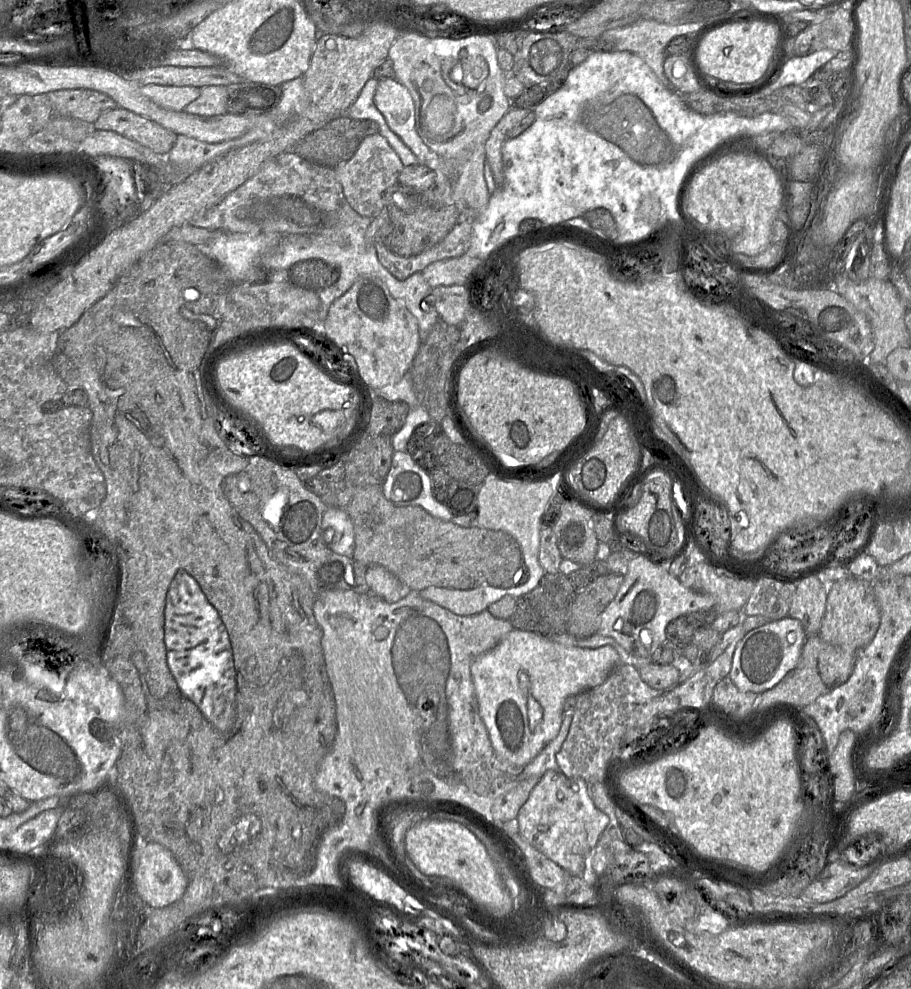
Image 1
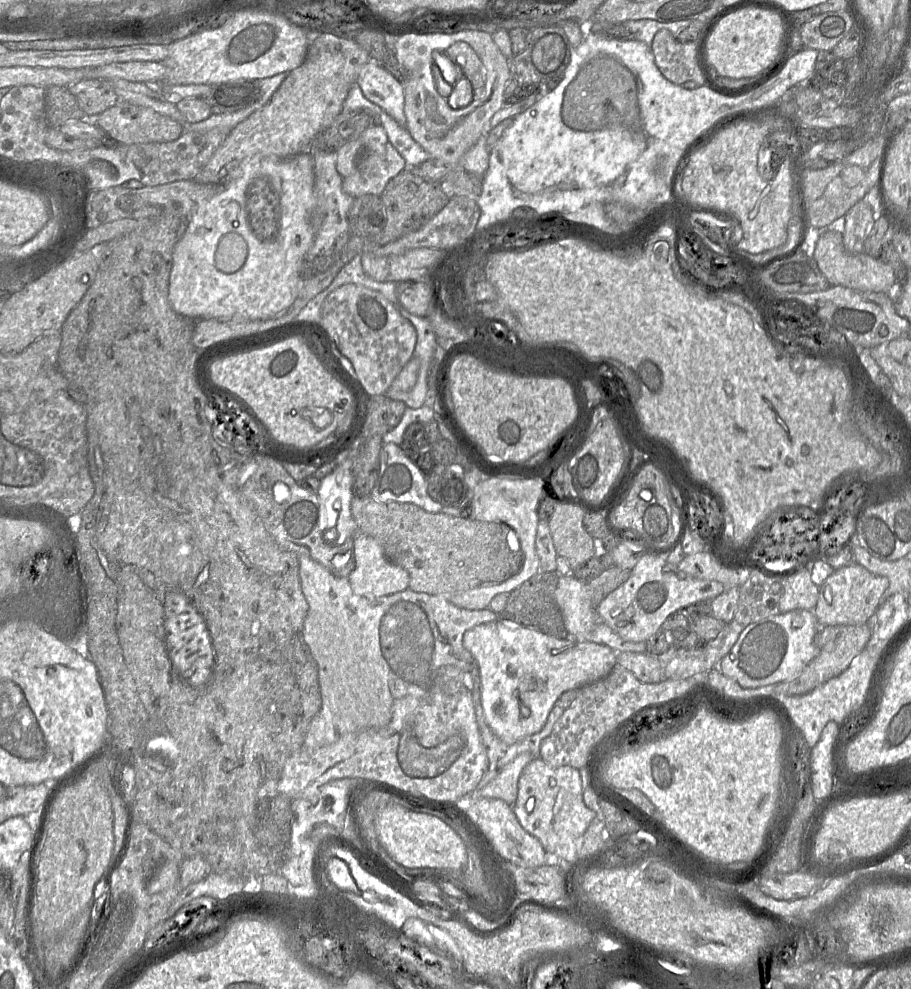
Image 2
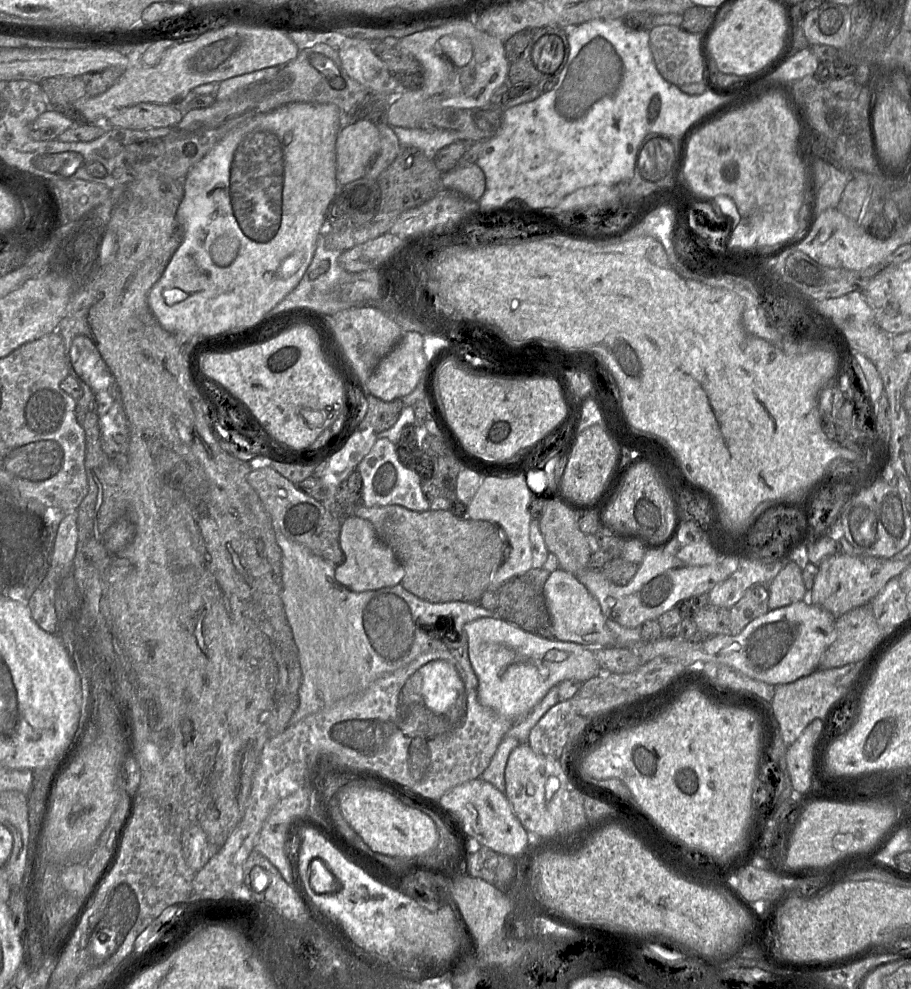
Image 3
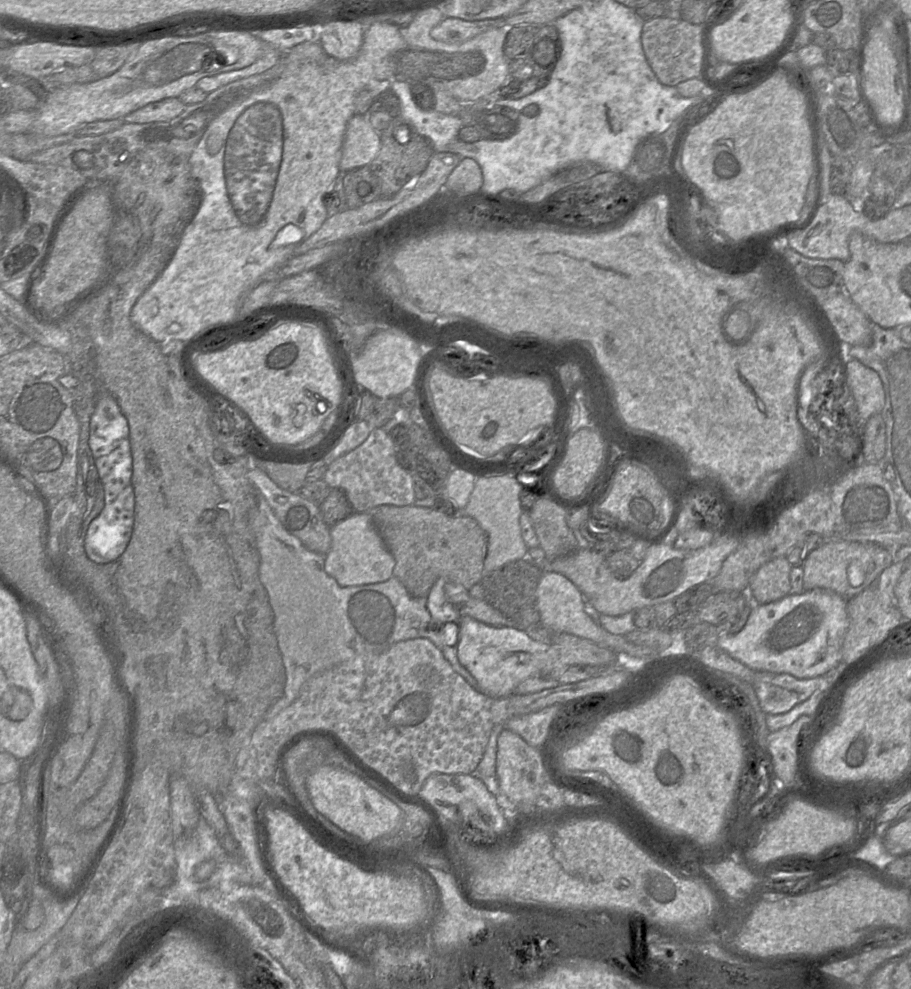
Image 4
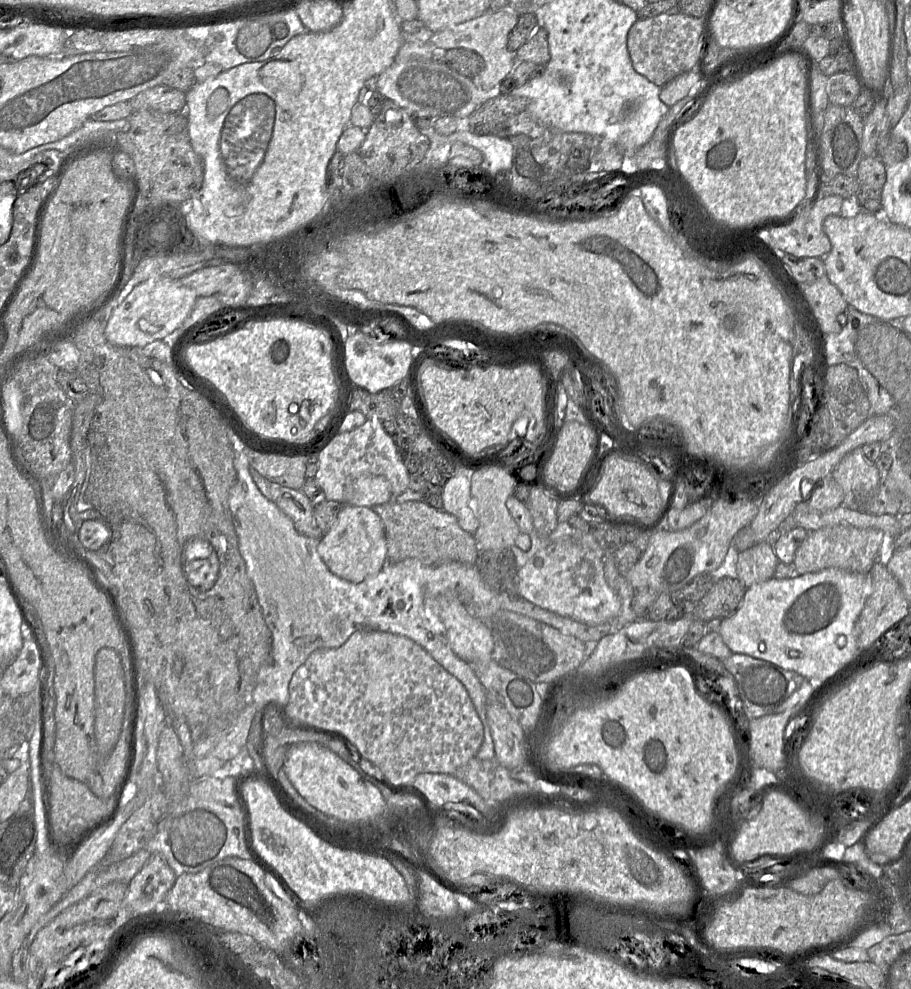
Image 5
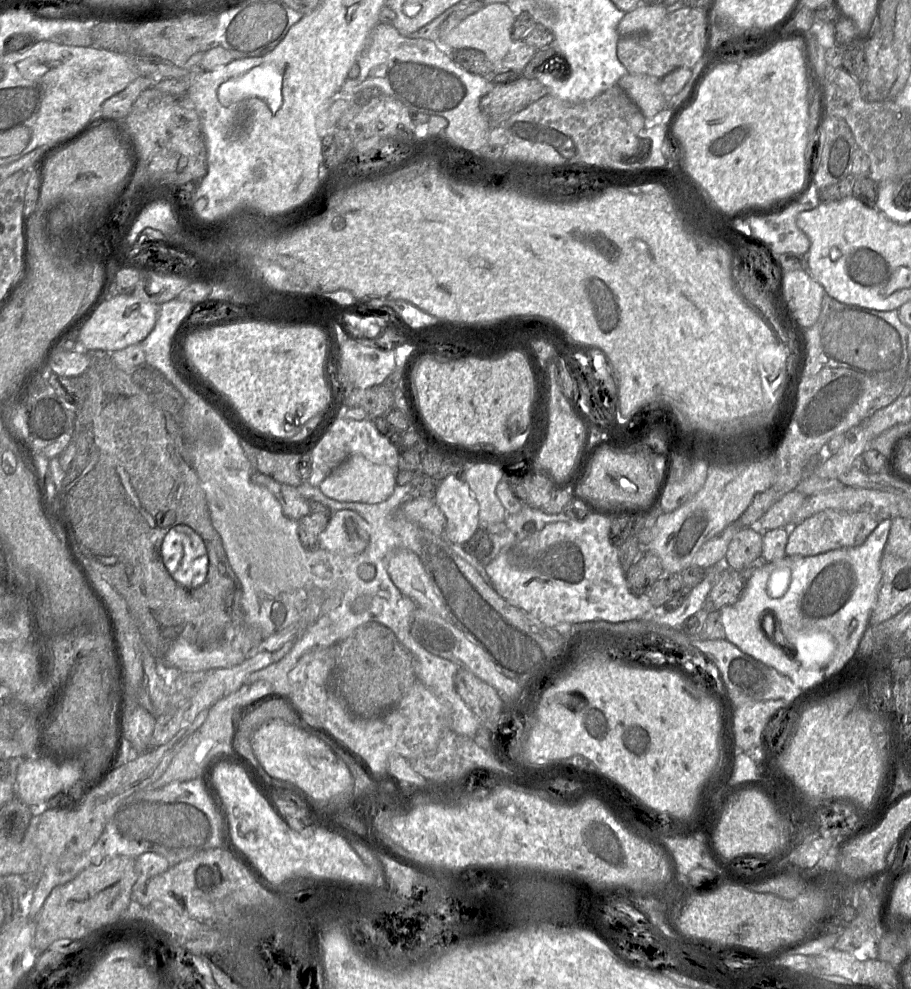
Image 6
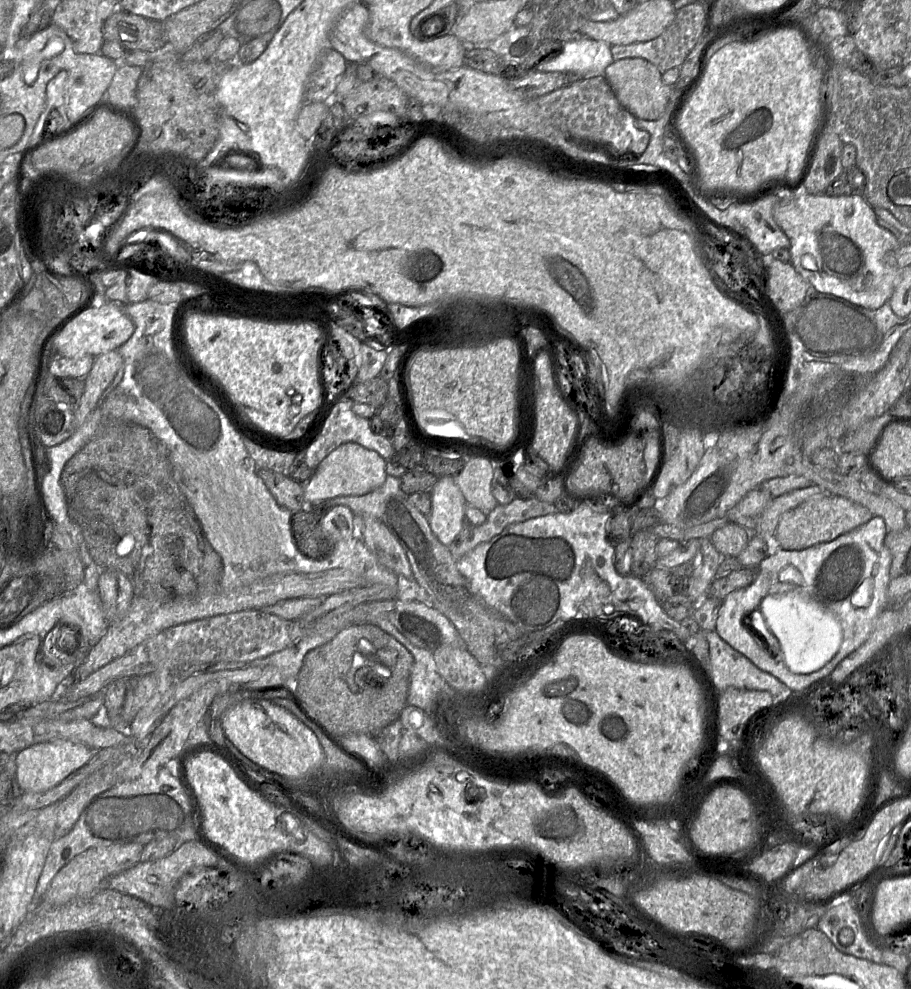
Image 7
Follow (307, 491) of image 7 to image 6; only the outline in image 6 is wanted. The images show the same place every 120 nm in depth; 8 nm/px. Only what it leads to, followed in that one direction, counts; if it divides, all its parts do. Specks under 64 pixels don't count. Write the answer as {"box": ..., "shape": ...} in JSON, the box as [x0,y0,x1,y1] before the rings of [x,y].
{"box":[319,455,396,504],"shape":[[[351,455],[322,481],[319,489],[328,498],[340,502],[377,504],[387,500],[396,486],[396,471],[391,467],[375,464],[363,455]]]}

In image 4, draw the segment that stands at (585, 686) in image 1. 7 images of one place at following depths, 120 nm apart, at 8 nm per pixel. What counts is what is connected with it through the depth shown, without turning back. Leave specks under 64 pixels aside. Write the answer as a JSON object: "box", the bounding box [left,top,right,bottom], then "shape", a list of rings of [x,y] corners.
{"box":[457,616,559,698],"shape":[[[470,616],[459,621],[457,657],[477,680],[478,689],[491,697],[501,698],[515,693],[515,688],[532,675],[549,675],[559,658],[554,647],[532,639],[523,629],[495,627]]]}

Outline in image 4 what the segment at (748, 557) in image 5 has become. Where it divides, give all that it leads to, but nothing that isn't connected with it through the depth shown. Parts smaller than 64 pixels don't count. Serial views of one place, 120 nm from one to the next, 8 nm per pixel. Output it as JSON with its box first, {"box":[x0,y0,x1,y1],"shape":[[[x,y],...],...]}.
{"box":[750,556,792,602],"shape":[[[785,556],[763,564],[750,581],[750,591],[756,602],[775,602],[791,594],[790,571],[792,564]]]}

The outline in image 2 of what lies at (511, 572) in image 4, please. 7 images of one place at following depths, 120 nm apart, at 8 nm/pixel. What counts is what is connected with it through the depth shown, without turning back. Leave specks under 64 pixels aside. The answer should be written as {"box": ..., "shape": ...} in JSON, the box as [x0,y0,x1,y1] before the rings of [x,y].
{"box":[498,570,568,637],"shape":[[[540,570],[508,594],[504,610],[498,614],[499,619],[507,619],[524,627],[539,630],[554,637],[568,637],[563,622],[561,608],[555,598],[560,575],[558,572]]]}

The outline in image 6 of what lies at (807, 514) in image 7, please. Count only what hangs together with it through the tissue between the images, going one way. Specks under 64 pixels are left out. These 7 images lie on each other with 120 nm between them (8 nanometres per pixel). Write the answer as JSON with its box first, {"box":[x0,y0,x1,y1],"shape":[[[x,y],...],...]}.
{"box":[786,511,882,557],"shape":[[[820,511],[793,528],[787,541],[786,556],[807,557],[831,550],[860,546],[874,531],[880,521],[882,520],[877,520],[864,512]]]}

